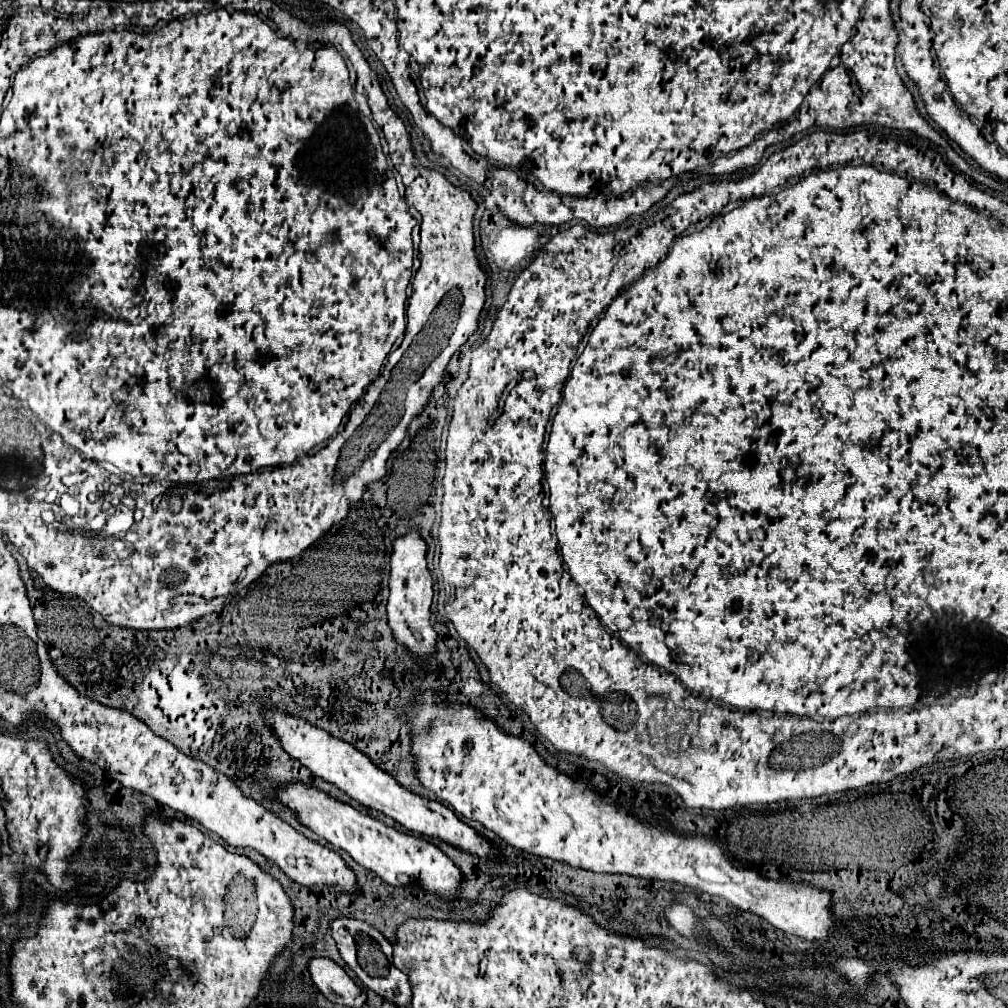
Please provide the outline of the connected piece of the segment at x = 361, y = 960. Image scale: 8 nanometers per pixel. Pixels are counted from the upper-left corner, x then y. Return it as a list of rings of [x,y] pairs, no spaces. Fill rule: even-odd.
[[[335,919],[331,921],[331,935],[337,941],[337,949],[345,963],[355,971],[355,975],[361,979],[361,983],[381,995],[385,1001],[391,1001],[399,1007],[409,1007],[411,1005],[411,985],[409,979],[405,977],[405,983],[399,979],[399,971],[391,967],[393,960],[392,944],[385,937],[371,927],[369,923],[357,921],[357,919]]]

